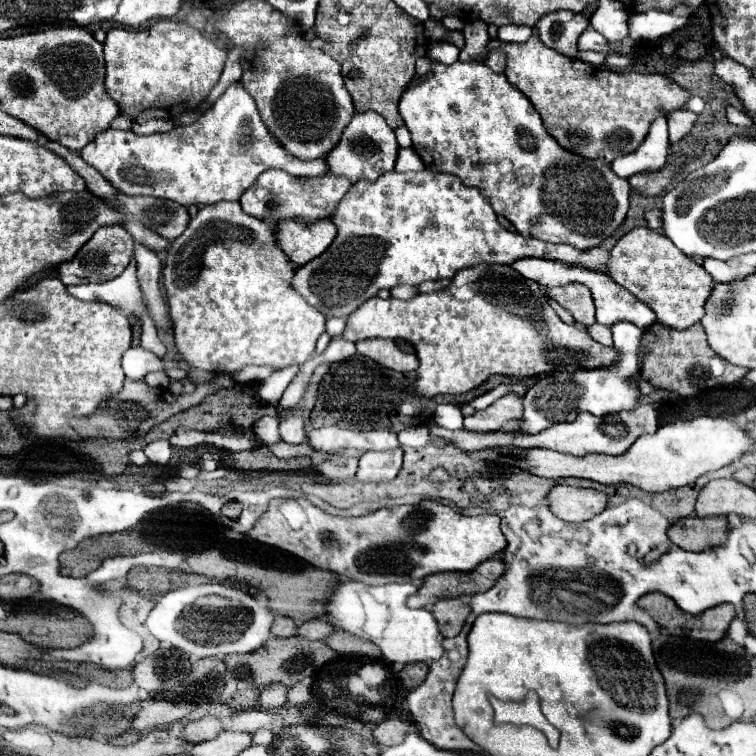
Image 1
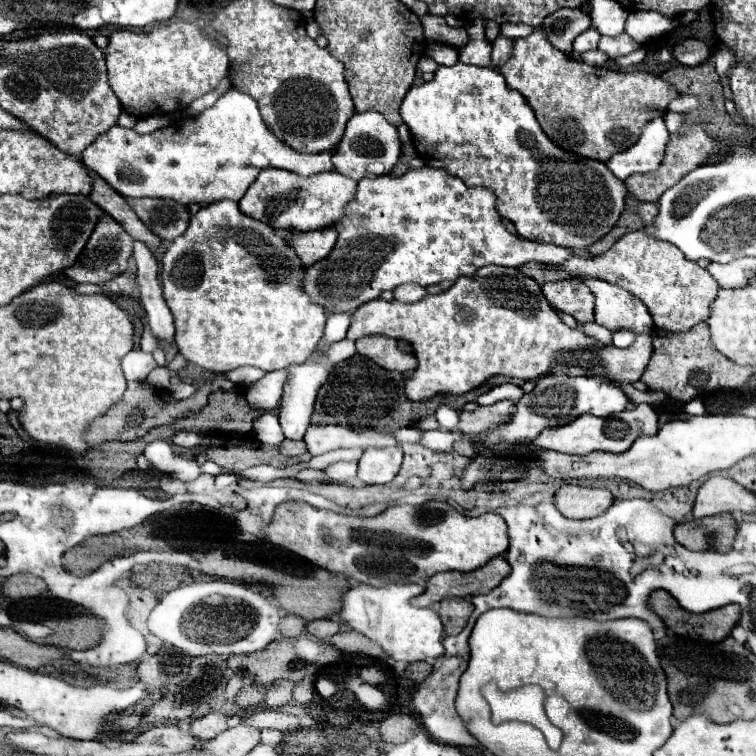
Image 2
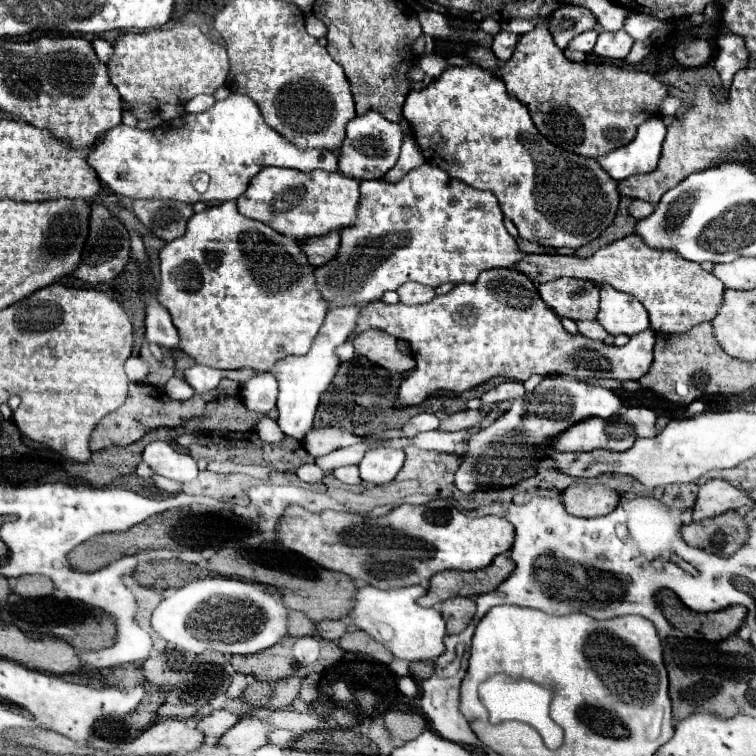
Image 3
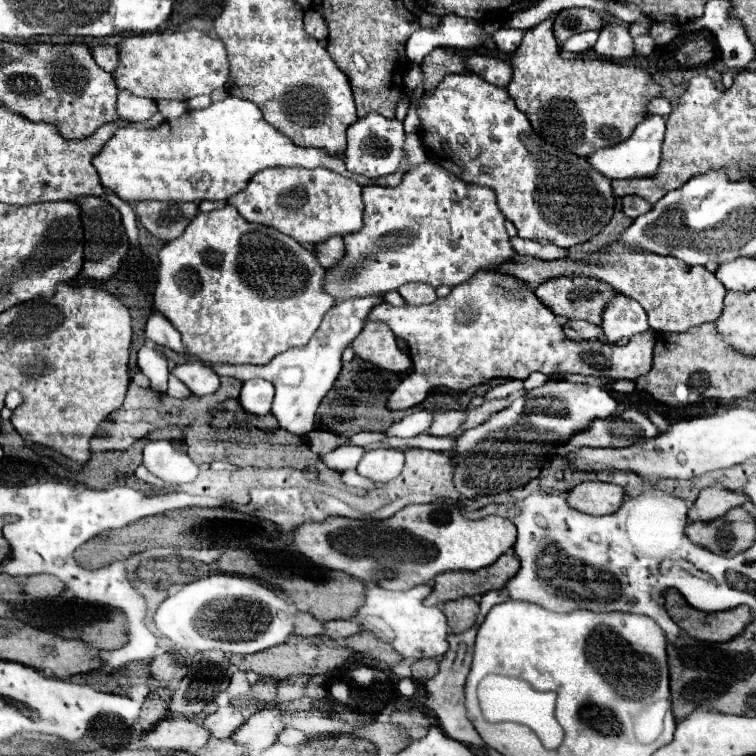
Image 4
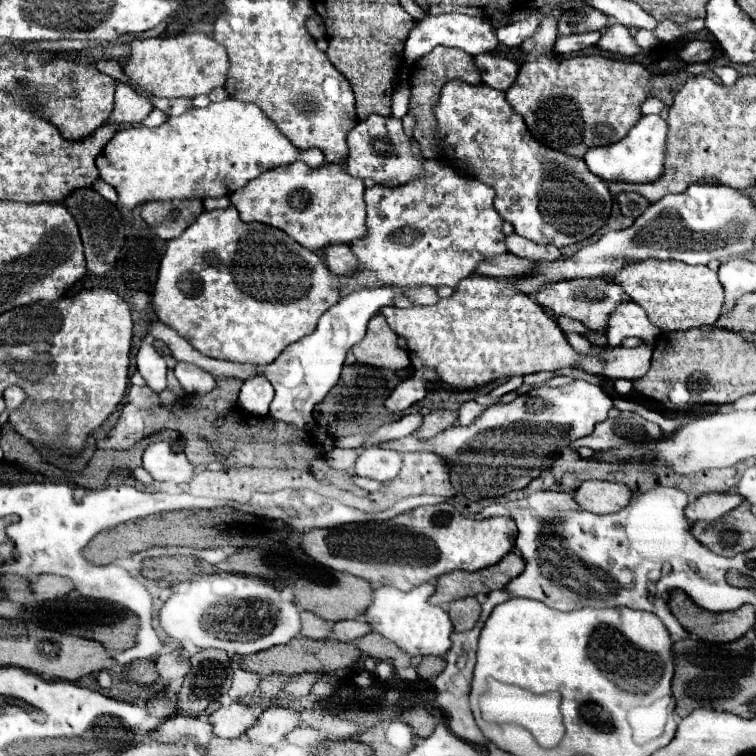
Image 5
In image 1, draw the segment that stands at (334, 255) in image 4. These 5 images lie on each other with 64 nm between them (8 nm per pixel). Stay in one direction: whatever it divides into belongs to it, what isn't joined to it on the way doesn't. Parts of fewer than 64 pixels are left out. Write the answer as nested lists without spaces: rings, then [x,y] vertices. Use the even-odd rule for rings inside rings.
[[[288,220],[280,224],[276,238],[280,248],[288,252],[288,258],[294,262],[294,266],[304,266],[328,250],[336,238],[336,226],[332,220],[320,220],[310,226]]]

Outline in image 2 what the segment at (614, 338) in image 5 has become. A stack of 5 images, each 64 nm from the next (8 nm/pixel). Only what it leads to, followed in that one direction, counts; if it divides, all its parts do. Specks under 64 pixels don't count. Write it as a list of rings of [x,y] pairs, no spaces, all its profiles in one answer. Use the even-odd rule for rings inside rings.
[[[580,278],[596,296],[596,322],[616,332],[620,328],[642,334],[652,330],[648,308],[630,292],[598,278]]]

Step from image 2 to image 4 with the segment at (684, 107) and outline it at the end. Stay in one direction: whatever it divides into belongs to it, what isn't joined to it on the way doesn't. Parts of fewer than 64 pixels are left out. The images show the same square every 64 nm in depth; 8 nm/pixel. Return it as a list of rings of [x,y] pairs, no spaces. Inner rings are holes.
[[[652,98],[650,102],[648,102],[648,112],[650,114],[660,114],[660,116],[668,116],[670,112],[672,112],[672,108],[670,108],[670,104],[668,104],[668,100],[664,100],[664,98]]]

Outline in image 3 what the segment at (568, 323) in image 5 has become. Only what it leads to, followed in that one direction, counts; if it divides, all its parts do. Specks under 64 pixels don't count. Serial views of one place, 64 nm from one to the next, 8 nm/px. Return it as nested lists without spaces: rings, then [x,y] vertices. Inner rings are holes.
[[[582,320],[582,322],[576,322],[576,324],[578,324],[578,332],[580,332],[582,336],[586,336],[586,338],[602,340],[602,342],[606,342],[606,344],[614,340],[598,322],[586,322],[586,320]]]

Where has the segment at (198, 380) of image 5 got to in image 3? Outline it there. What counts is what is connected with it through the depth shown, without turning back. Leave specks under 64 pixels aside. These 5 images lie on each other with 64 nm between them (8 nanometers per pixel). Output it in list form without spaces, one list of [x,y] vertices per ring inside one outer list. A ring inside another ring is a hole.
[[[194,364],[194,366],[186,368],[182,372],[182,376],[194,388],[196,394],[206,394],[206,392],[212,392],[218,388],[220,380],[226,376],[226,370],[216,370],[216,368]]]

